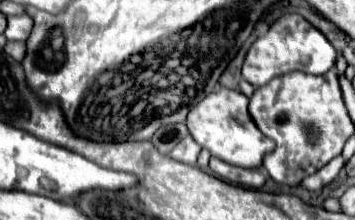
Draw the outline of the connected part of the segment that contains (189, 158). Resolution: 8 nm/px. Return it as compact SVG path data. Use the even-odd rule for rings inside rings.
M187 137L185 141L181 141L181 143L169 153L169 157L175 159L175 161L181 161L181 163L185 163L185 165L195 165L195 163L197 163L197 157L199 157L199 151L201 151L201 147L195 145L195 141L193 141L191 137Z

